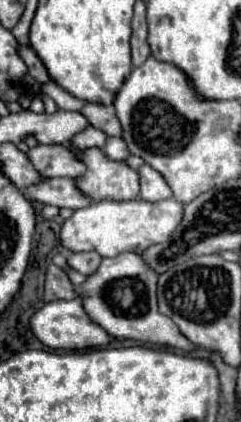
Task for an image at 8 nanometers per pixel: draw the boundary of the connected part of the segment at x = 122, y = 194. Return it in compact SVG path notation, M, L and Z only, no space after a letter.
M87 148L81 154L87 172L75 182L97 200L133 200L139 194L139 172L125 160L111 160L99 148Z

